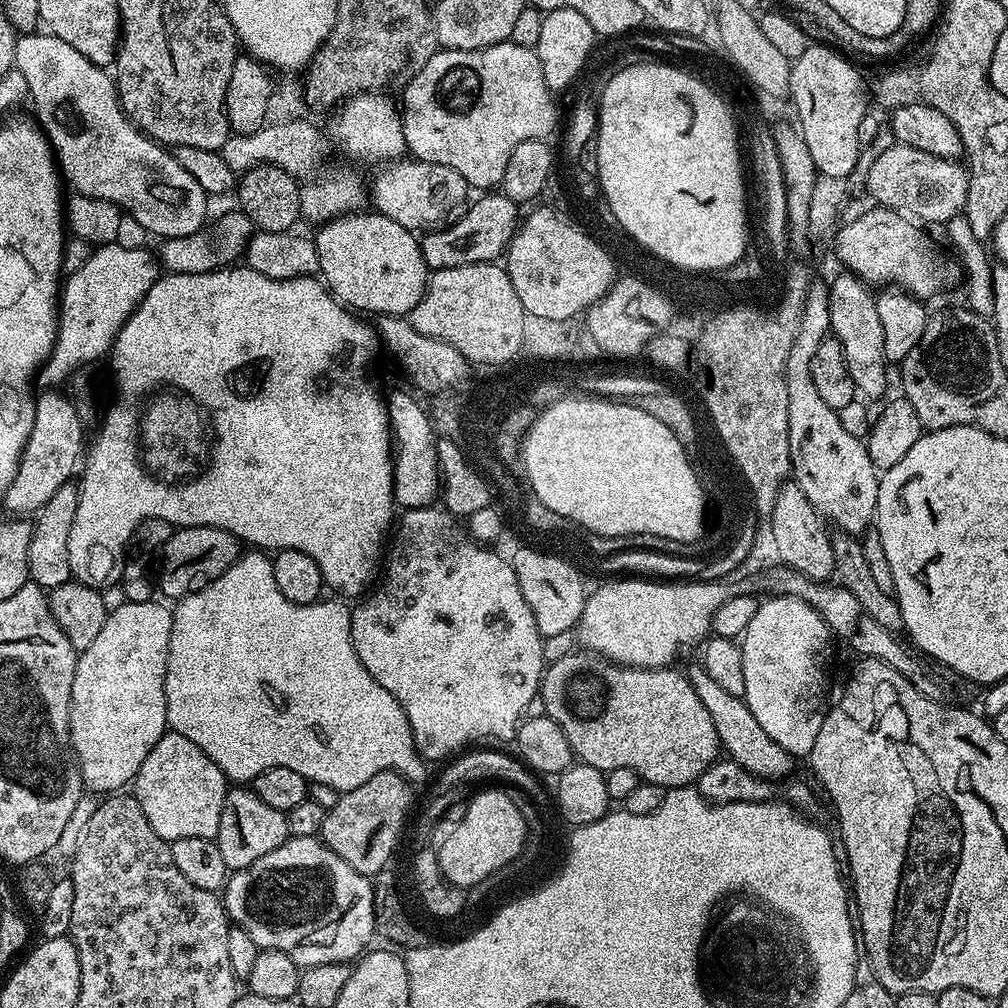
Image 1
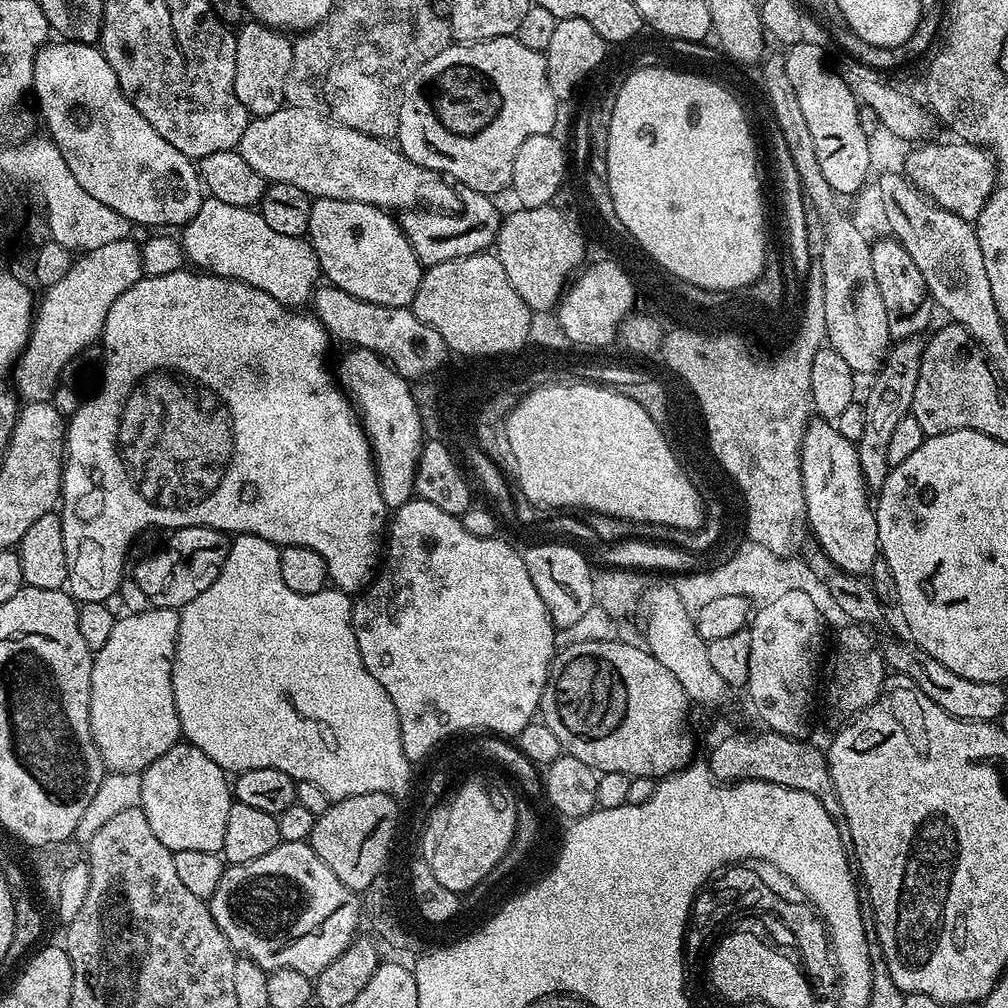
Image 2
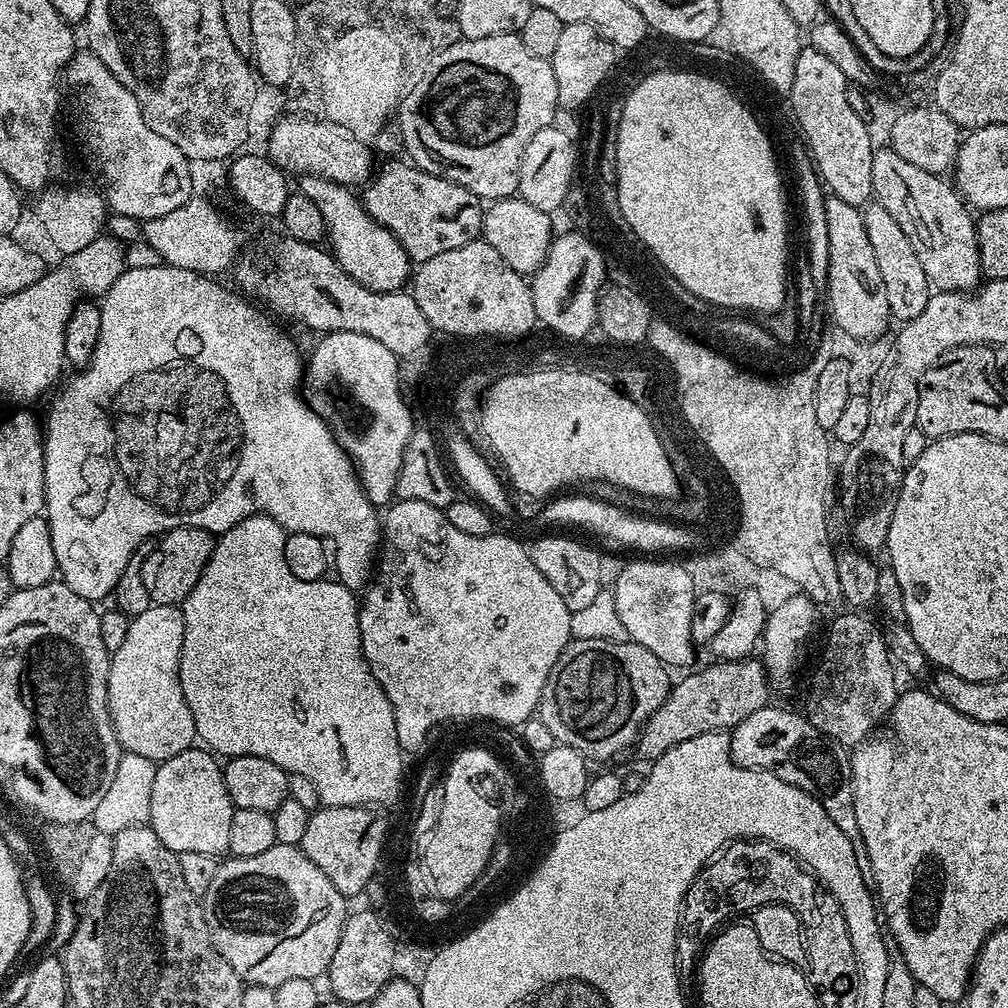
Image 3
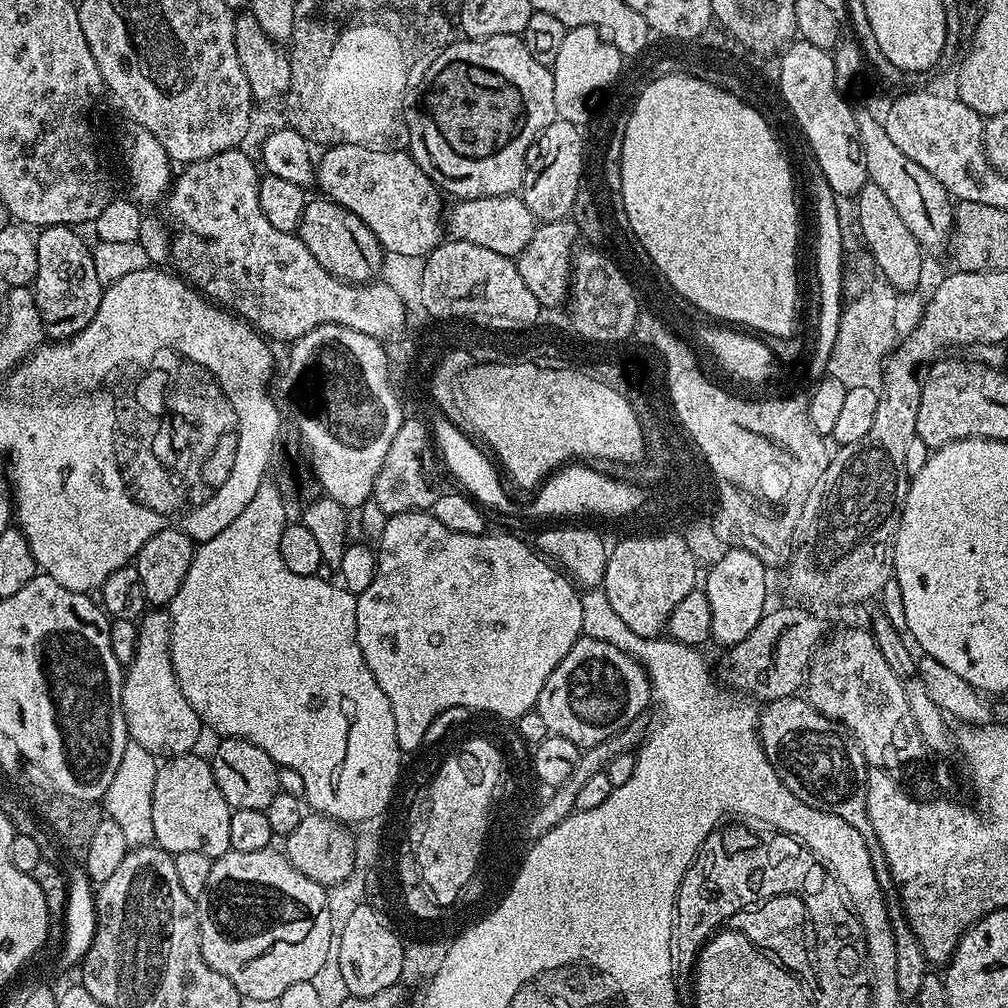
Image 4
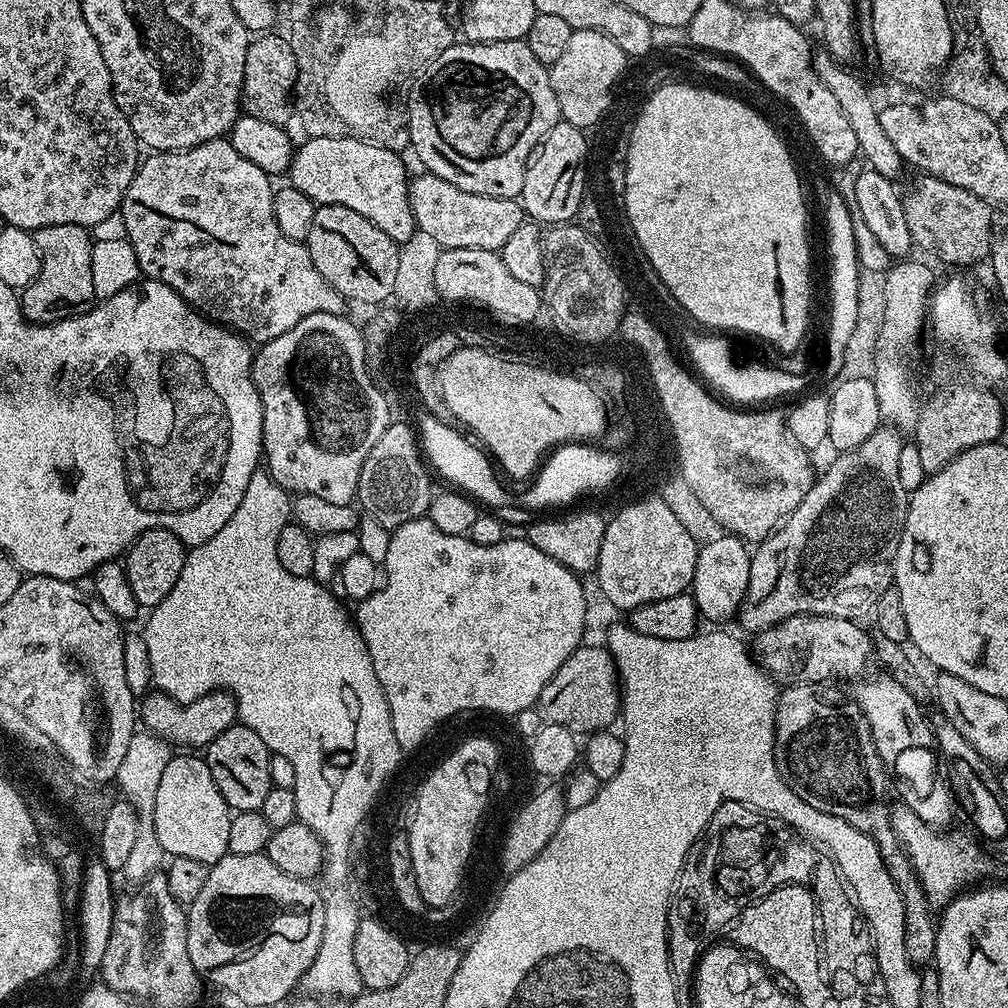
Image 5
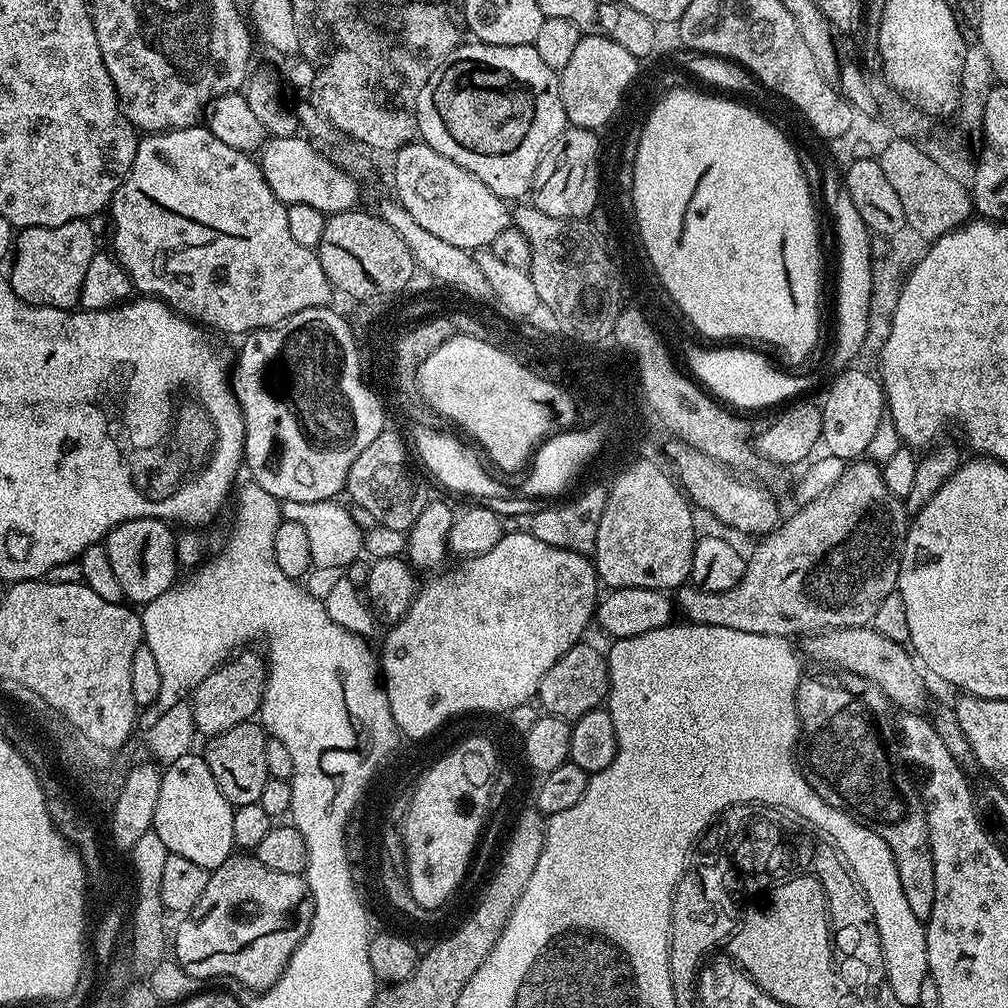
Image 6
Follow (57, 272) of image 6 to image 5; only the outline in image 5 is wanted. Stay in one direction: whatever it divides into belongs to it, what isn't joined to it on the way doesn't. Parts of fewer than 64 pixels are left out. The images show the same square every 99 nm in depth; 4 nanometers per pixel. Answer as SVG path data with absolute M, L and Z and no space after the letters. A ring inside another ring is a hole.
M77 224L46 226L35 229L34 237L40 254L41 269L38 270L38 276L19 293L24 317L33 324L53 324L55 320L80 315L96 300L94 281L90 275L93 237L89 229Z

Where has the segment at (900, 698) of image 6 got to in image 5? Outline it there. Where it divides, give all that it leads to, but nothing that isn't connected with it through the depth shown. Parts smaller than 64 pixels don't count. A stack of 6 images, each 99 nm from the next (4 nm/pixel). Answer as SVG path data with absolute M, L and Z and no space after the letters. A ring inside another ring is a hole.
M795 616L794 618L786 618L782 622L778 622L774 626L770 626L766 630L755 633L754 640L756 640L756 648L754 644L754 655L761 668L776 681L777 685L787 686L790 684L815 684L817 686L823 685L823 680L828 680L831 676L858 676L863 677L864 671L868 668L868 663L872 664L874 660L873 653L873 637L867 632L864 633L860 629L861 625L855 620L847 620L846 618L834 618L833 616Z

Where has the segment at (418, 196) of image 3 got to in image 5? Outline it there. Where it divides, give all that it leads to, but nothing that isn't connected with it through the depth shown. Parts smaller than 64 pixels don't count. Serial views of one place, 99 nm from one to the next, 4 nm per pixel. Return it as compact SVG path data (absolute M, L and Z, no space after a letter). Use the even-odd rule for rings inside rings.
M314 137L303 141L305 144L292 153L292 163L288 166L287 175L292 176L291 187L302 190L306 198L315 204L341 204L350 207L363 218L368 218L374 226L388 234L396 245L404 246L414 236L412 207L408 197L410 172L404 169L404 156L392 149L386 149L371 140L359 140L352 137Z

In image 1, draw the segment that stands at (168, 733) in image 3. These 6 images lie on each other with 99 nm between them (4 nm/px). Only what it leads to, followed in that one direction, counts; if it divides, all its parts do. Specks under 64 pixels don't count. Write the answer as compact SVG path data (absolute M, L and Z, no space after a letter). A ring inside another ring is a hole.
M153 598L146 602L125 602L117 609L109 611L106 622L102 626L102 631L98 633L98 638L90 642L90 646L85 652L79 653L76 658L76 669L74 670L74 686L72 687L72 713L68 730L70 733L70 743L77 764L80 765L80 776L84 779L85 789L92 794L116 794L127 789L130 782L135 781L138 770L142 762L146 762L146 754L154 750L154 742L162 738L168 728L168 715L166 714L166 662L168 661L168 647L170 646L170 626L172 625L172 608L167 603Z

